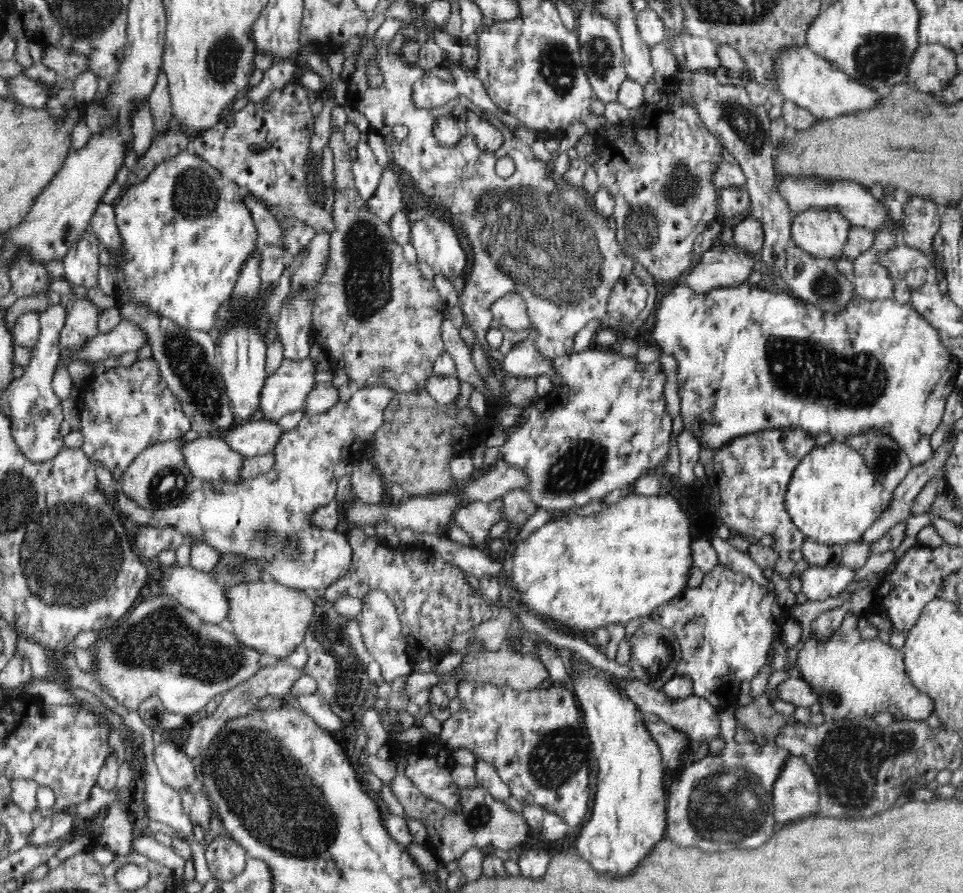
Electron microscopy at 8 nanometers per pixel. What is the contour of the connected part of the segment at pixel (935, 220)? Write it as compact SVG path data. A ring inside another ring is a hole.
M922 198L909 200L904 210L905 232L901 242L928 257L936 272L936 280L942 280L945 277L945 265L939 248L934 248L934 237L941 230L941 207Z

